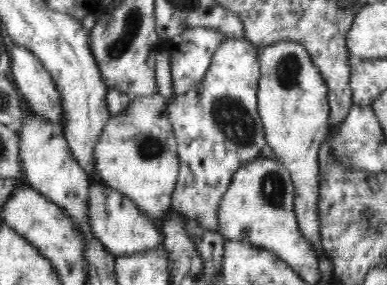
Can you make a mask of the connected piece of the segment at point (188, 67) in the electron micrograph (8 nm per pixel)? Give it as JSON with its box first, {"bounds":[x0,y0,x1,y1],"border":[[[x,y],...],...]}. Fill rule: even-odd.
{"bounds":[165,27,226,95],"border":[[[206,27],[186,29],[171,38],[165,47],[170,53],[172,72],[172,90],[167,94],[182,95],[202,81],[212,63],[212,55],[226,38],[220,31]]]}

